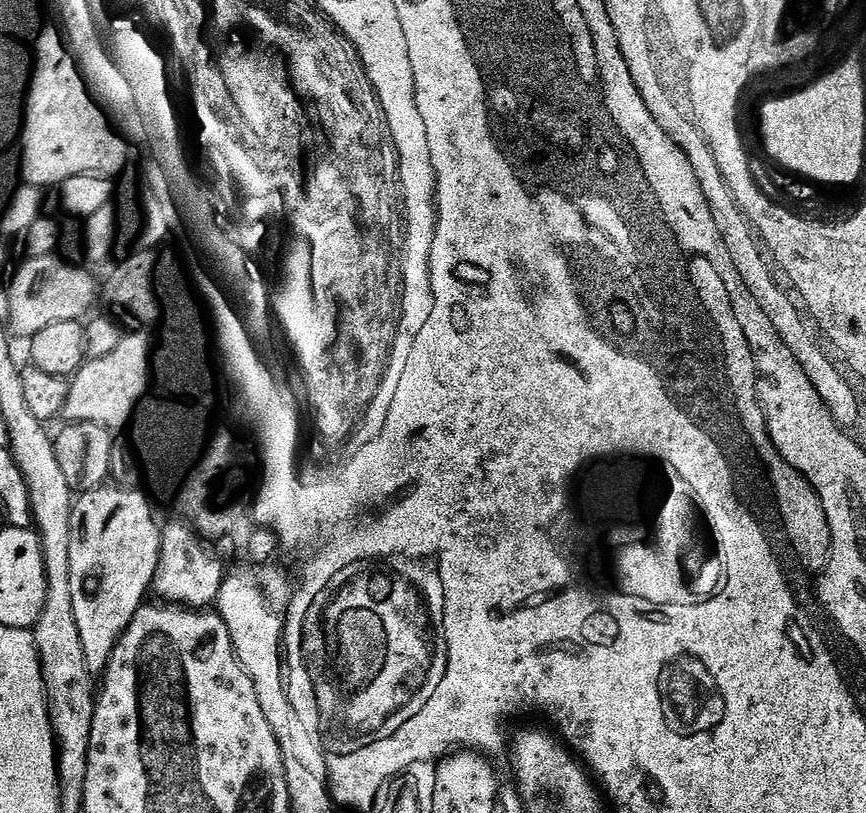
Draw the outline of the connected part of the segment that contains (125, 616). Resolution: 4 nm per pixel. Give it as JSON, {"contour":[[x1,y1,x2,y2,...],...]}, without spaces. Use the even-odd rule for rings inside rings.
{"contour":[[116,488,106,499,92,490,75,501,72,509,72,537,70,538,70,592,74,598,74,619,82,634,82,650,86,650,86,662,93,674,100,674,108,667,112,651,119,643,124,631,136,616,136,611,145,603,144,595,150,592,156,567,160,561,160,539,162,532,152,528,152,523,142,523,133,500,125,488]]}

